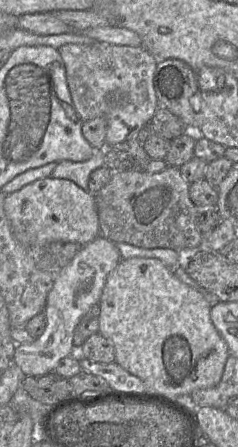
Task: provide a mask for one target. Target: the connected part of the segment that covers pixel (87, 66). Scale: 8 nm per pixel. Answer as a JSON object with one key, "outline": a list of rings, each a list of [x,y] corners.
{"outline":[[[96,42],[92,45],[65,44],[57,50],[65,66],[68,89],[80,120],[106,119],[105,144],[111,146],[132,139],[152,120],[159,107],[153,87],[157,60],[142,47]]]}

